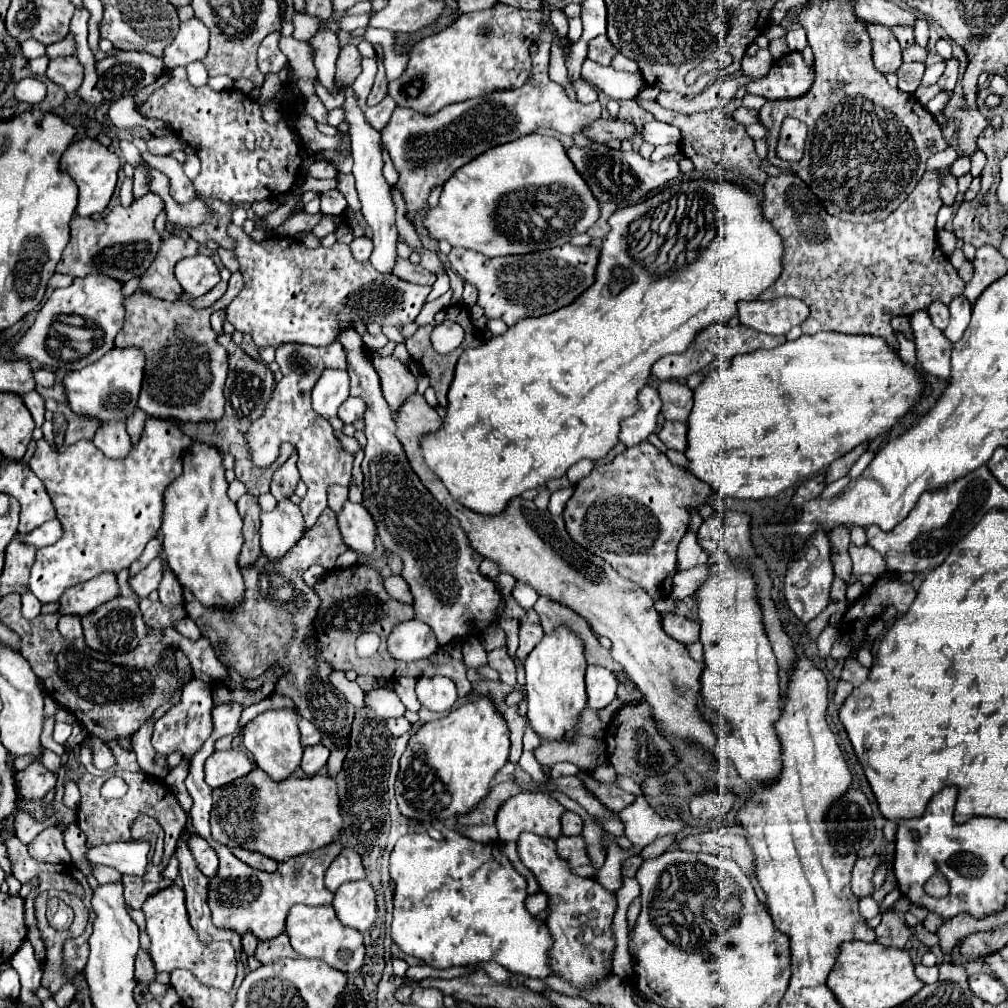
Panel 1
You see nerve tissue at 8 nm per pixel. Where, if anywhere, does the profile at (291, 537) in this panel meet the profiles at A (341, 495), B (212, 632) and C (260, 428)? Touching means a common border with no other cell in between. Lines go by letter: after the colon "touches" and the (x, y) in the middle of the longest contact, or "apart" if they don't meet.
A: apart
B: touches (287, 553)
C: touches (303, 517)

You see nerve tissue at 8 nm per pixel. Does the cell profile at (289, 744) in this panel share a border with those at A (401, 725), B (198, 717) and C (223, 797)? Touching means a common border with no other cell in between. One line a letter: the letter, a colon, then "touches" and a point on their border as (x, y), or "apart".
A: apart
B: apart
C: touches (270, 776)

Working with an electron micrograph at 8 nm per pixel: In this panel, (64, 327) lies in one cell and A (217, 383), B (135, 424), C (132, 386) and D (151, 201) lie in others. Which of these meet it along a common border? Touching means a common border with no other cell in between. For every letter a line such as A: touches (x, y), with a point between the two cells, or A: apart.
A: touches (122, 322)
B: apart
C: touches (93, 361)
D: touches (102, 275)

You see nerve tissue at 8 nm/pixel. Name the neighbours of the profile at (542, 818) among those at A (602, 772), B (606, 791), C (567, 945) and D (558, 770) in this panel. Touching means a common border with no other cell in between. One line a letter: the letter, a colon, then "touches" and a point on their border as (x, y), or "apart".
A: apart
B: apart
C: touches (535, 834)
D: apart

